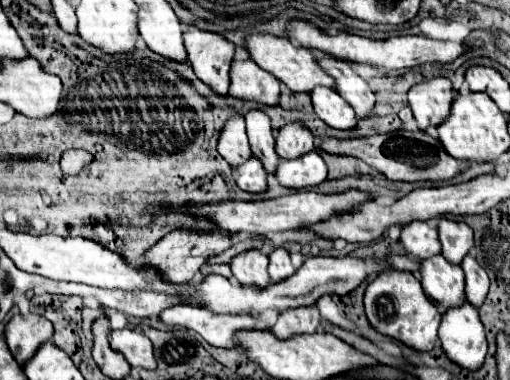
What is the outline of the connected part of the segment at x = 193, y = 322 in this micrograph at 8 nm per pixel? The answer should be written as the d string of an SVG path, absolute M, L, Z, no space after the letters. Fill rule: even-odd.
M185 304L165 308L159 314L159 320L167 326L183 326L195 330L211 346L223 348L235 346L233 332L239 328L269 328L269 324L253 318L251 314L213 314L209 310L191 308Z

